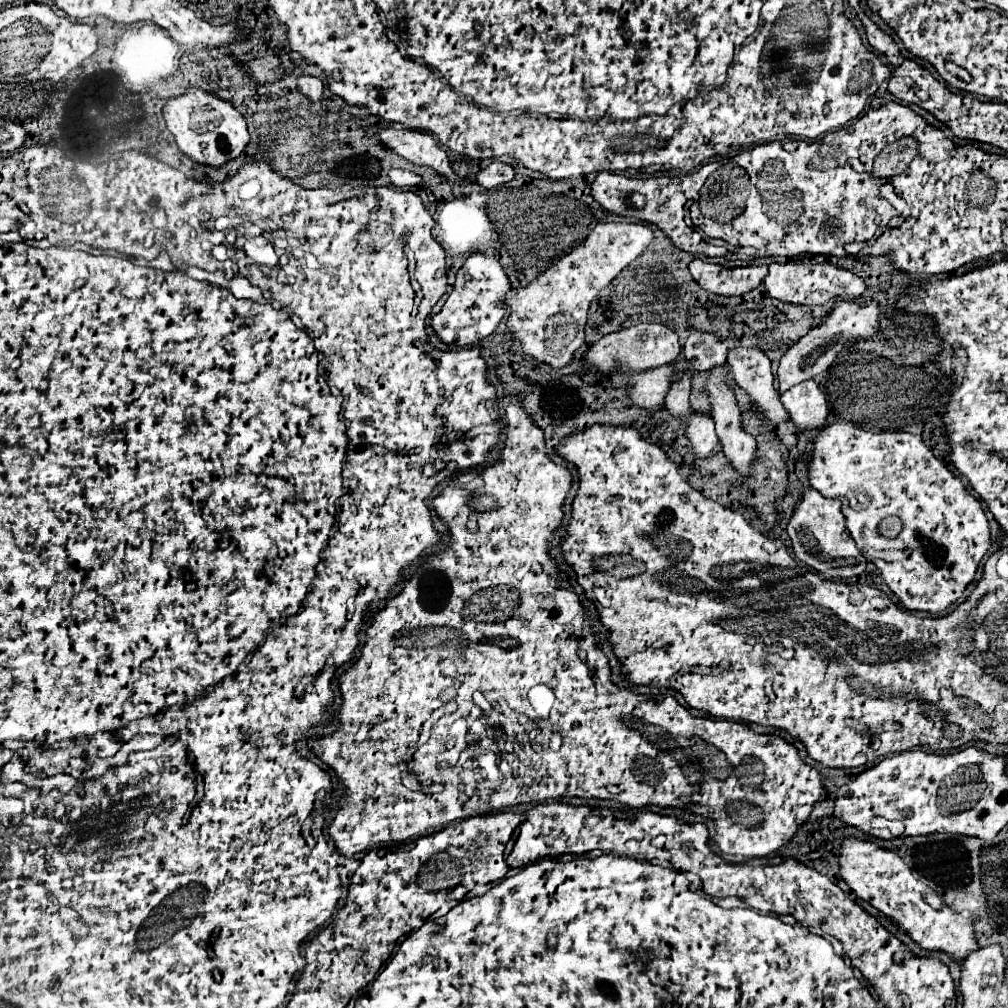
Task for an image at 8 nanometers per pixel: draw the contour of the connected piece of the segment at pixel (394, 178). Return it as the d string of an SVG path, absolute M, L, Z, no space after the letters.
M390 169L390 181L396 187L416 187L420 183L420 177L412 171L404 169Z

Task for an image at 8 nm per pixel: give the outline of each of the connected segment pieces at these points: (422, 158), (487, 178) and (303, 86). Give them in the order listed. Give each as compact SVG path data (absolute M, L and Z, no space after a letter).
M378 127L376 131L380 143L386 149L394 151L396 155L408 159L414 165L428 165L440 175L448 177L450 181L456 181L456 175L448 165L448 157L444 149L434 141L432 135L414 129L394 129L394 127L390 129Z
M492 161L484 171L478 173L476 183L480 183L486 189L496 189L498 185L512 181L512 177L514 177L512 165L506 165L502 161Z
M300 73L298 75L298 91L304 95L304 97L308 97L310 101L320 101L320 97L322 97L322 91L324 91L324 85L320 83L320 79L318 77L314 77L314 75L308 75L308 73Z

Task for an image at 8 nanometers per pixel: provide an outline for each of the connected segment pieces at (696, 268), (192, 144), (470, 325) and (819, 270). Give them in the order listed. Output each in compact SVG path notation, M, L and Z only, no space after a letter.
M692 259L688 265L692 277L710 293L716 295L744 295L762 283L766 277L766 265L746 265L746 267L724 267L718 263L708 263L702 259Z
M190 87L180 97L170 97L164 105L164 119L180 151L192 161L212 167L238 157L250 139L246 119L234 109L234 105L200 87Z
M474 253L460 267L450 297L446 299L440 313L432 317L430 323L444 343L454 343L458 347L478 343L480 339L490 335L504 317L506 309L500 303L504 301L508 291L510 291L510 279L502 269L500 261L486 253Z
M802 261L770 263L770 273L764 279L764 285L770 297L776 297L784 303L802 303L802 305L824 305L826 301L838 295L860 297L866 289L864 281L848 269L836 267L832 263L802 263Z

